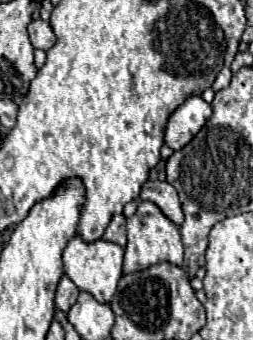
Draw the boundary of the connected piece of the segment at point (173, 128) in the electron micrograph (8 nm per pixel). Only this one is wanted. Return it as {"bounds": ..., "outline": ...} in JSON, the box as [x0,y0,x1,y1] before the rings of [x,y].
{"bounds":[164,95,212,151],"outline":[[[200,95],[186,99],[168,119],[164,143],[172,151],[182,149],[202,129],[202,125],[210,115],[212,115],[212,107]]]}

